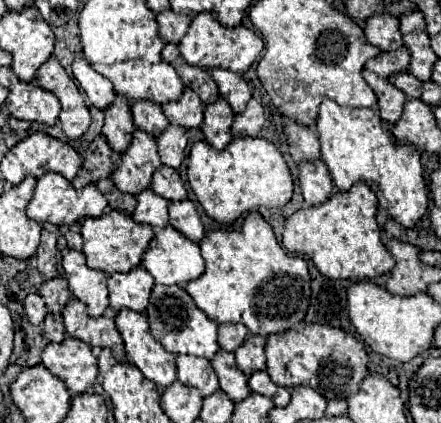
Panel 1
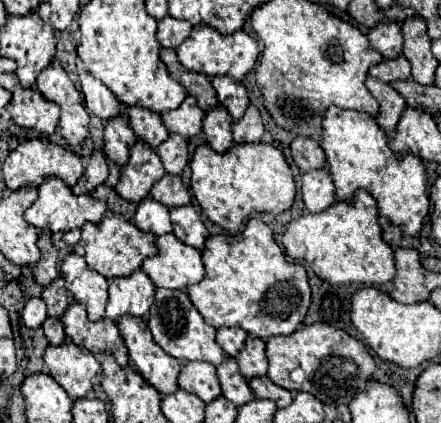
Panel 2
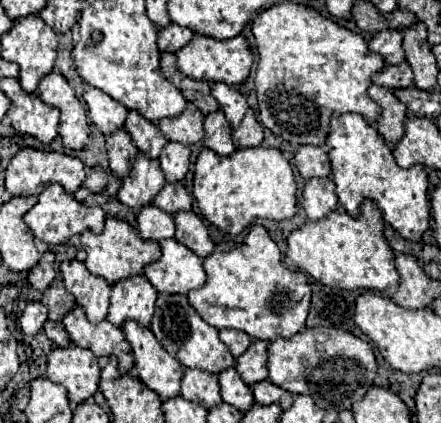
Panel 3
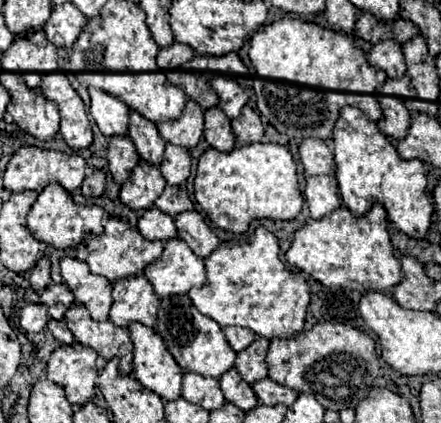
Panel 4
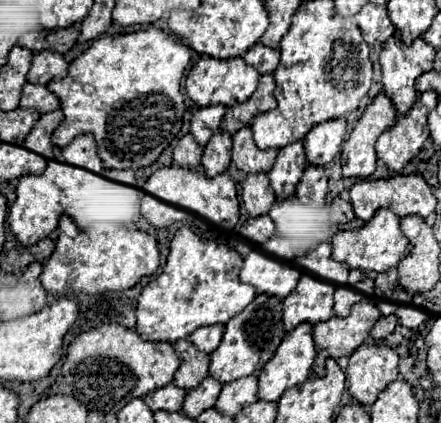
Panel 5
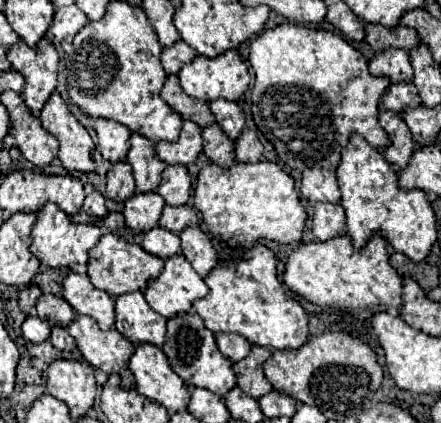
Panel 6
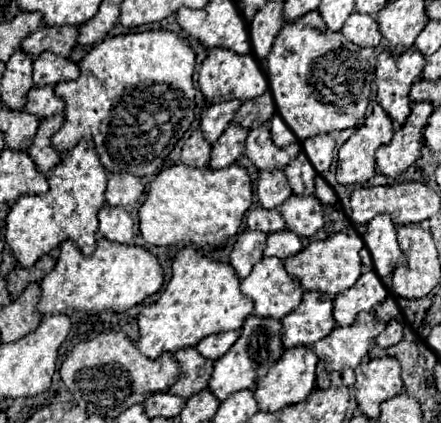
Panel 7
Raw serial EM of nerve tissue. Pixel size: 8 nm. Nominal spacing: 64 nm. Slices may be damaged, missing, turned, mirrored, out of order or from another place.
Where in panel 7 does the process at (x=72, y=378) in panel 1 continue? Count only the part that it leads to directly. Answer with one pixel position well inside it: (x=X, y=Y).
(x=375, y=382)

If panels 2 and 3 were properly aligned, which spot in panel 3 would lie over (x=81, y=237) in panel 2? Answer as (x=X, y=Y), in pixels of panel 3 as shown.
(x=81, y=237)

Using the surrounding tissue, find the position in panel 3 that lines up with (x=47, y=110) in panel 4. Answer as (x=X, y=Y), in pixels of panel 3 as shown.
(x=47, y=120)

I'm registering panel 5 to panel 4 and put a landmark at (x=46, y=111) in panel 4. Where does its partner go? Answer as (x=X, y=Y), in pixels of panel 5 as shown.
(x=390, y=129)

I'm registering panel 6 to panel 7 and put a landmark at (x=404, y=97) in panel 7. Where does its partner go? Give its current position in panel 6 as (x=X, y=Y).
(x=29, y=93)

